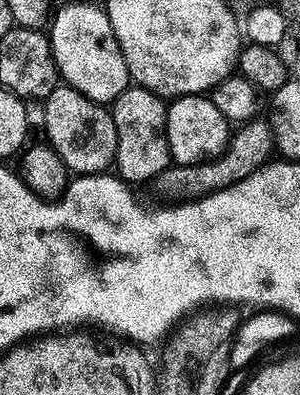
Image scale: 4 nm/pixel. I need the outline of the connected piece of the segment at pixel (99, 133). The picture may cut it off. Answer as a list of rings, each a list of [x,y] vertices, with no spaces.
[[[59,84],[44,99],[46,106],[45,141],[55,155],[75,175],[101,174],[114,166],[116,156],[116,124],[114,115],[103,103],[88,100],[76,88]]]

